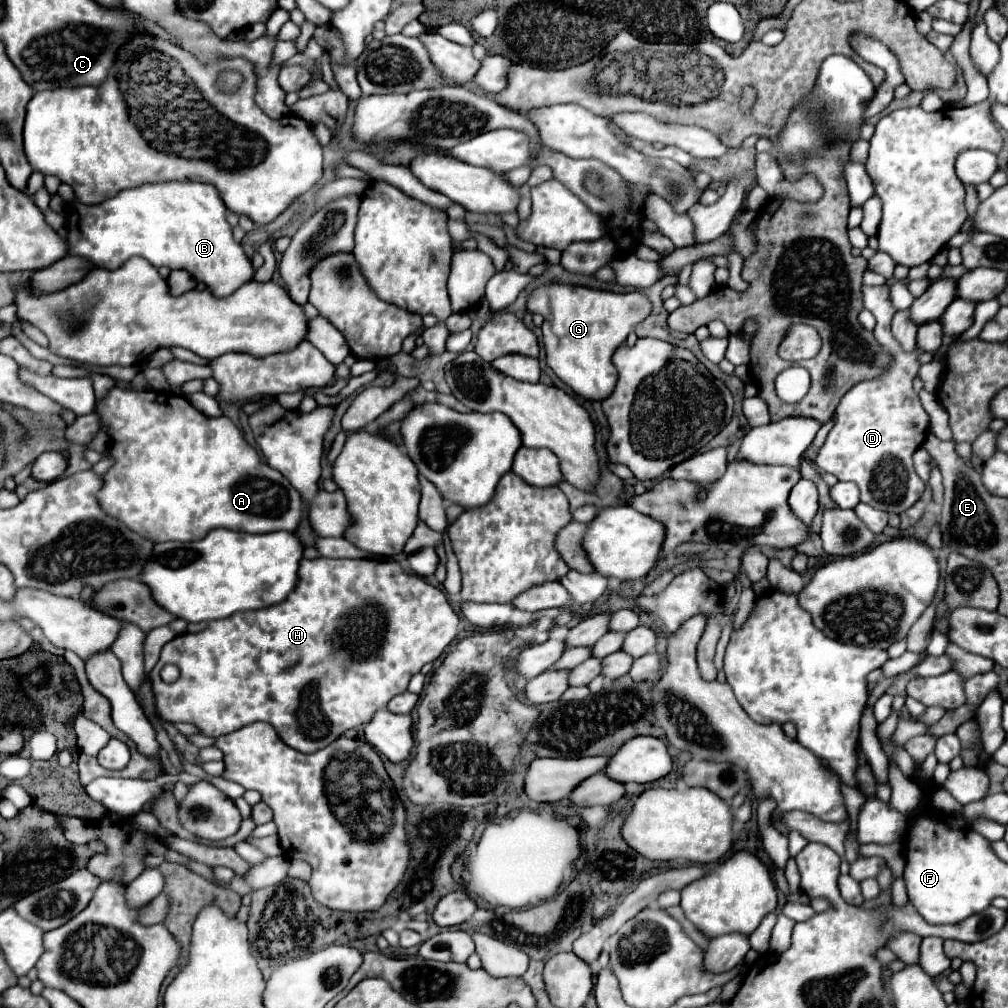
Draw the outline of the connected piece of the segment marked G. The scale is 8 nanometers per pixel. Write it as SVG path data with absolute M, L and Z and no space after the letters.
M551 281L529 293L527 309L529 313L541 313L545 317L541 327L543 345L547 351L547 365L553 373L577 395L601 401L613 391L617 381L611 355L625 343L629 331L651 313L651 303L639 291L615 293Z

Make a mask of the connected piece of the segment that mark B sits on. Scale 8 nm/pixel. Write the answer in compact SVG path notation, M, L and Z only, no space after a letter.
M191 181L125 189L99 205L73 201L67 217L69 255L93 261L103 269L117 269L133 255L139 255L155 267L169 267L171 271L183 269L215 297L227 297L251 281L255 269L241 245L233 241L225 215L227 209L217 189Z

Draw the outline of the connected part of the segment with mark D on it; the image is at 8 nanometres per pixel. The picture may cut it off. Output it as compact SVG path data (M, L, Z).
M863 285L861 291L865 309L877 319L873 335L891 355L891 363L881 375L877 375L877 379L865 379L843 395L835 411L835 425L829 431L815 463L825 473L833 473L839 481L857 483L863 503L887 513L903 513L923 495L925 489L925 483L913 469L911 455L925 441L929 415L923 411L919 397L911 387L919 369L917 353L901 351L891 335L891 319L897 309L891 303L889 287Z

